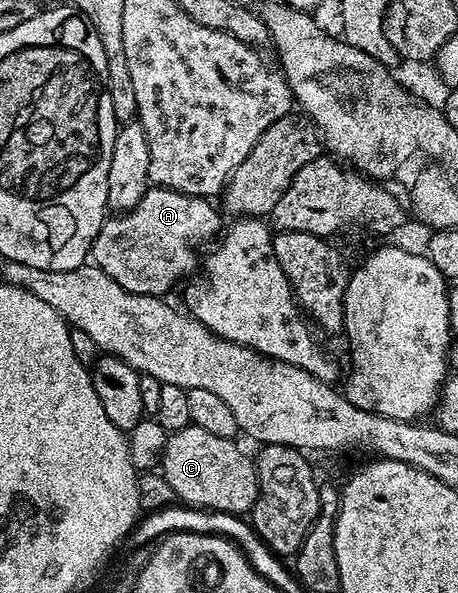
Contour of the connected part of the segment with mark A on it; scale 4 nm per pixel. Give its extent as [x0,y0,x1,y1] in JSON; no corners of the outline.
[93,186,224,296]

